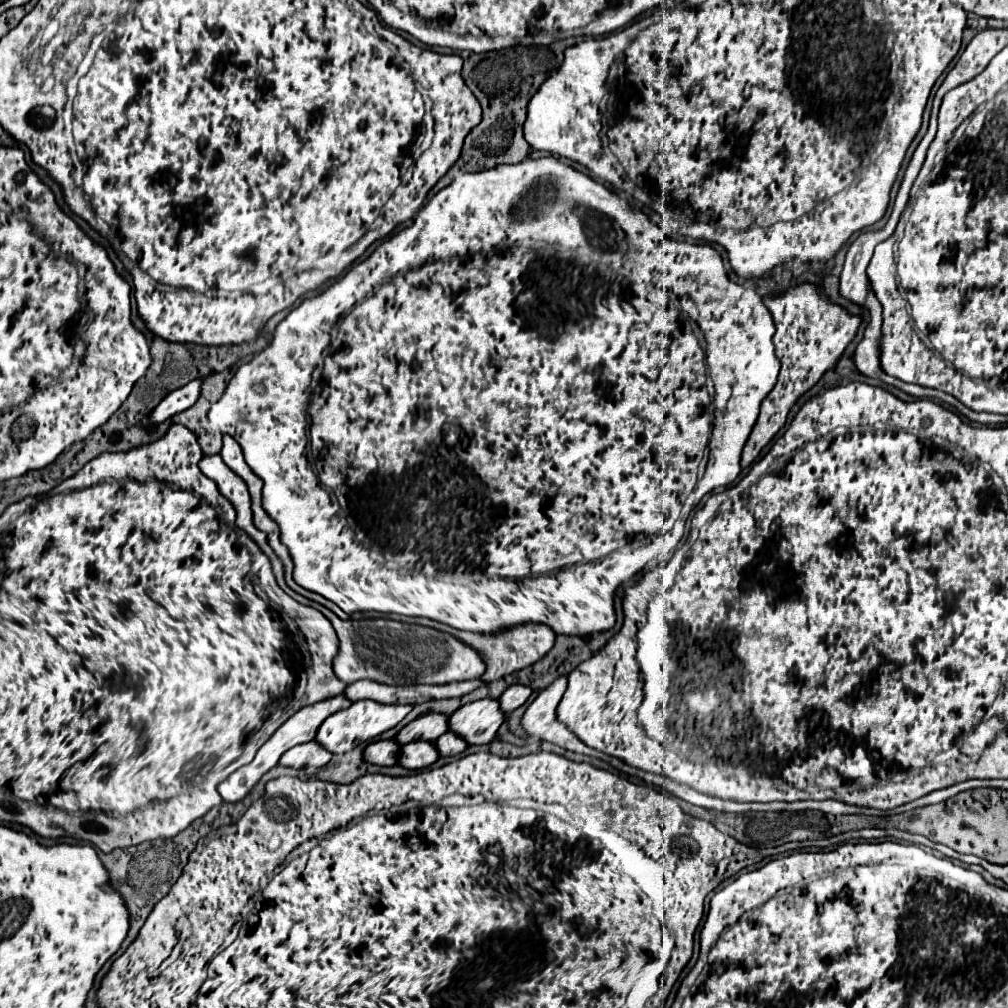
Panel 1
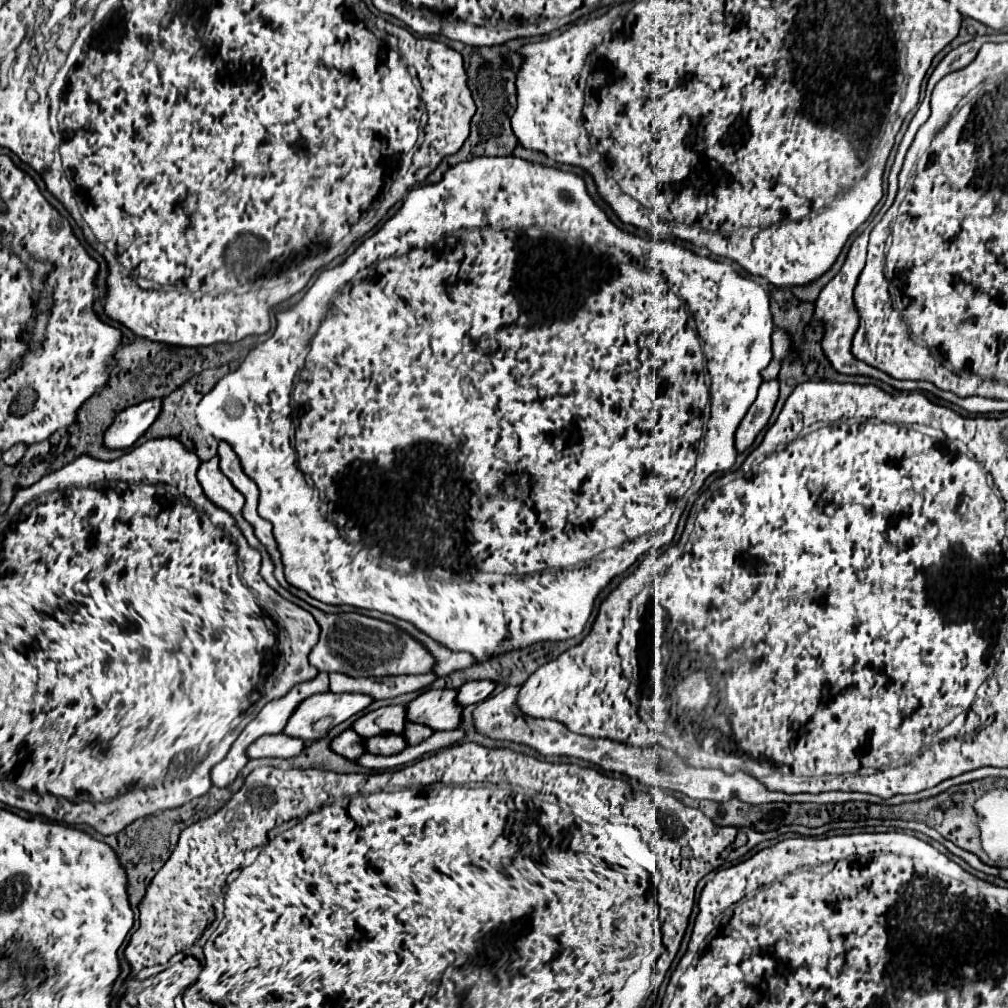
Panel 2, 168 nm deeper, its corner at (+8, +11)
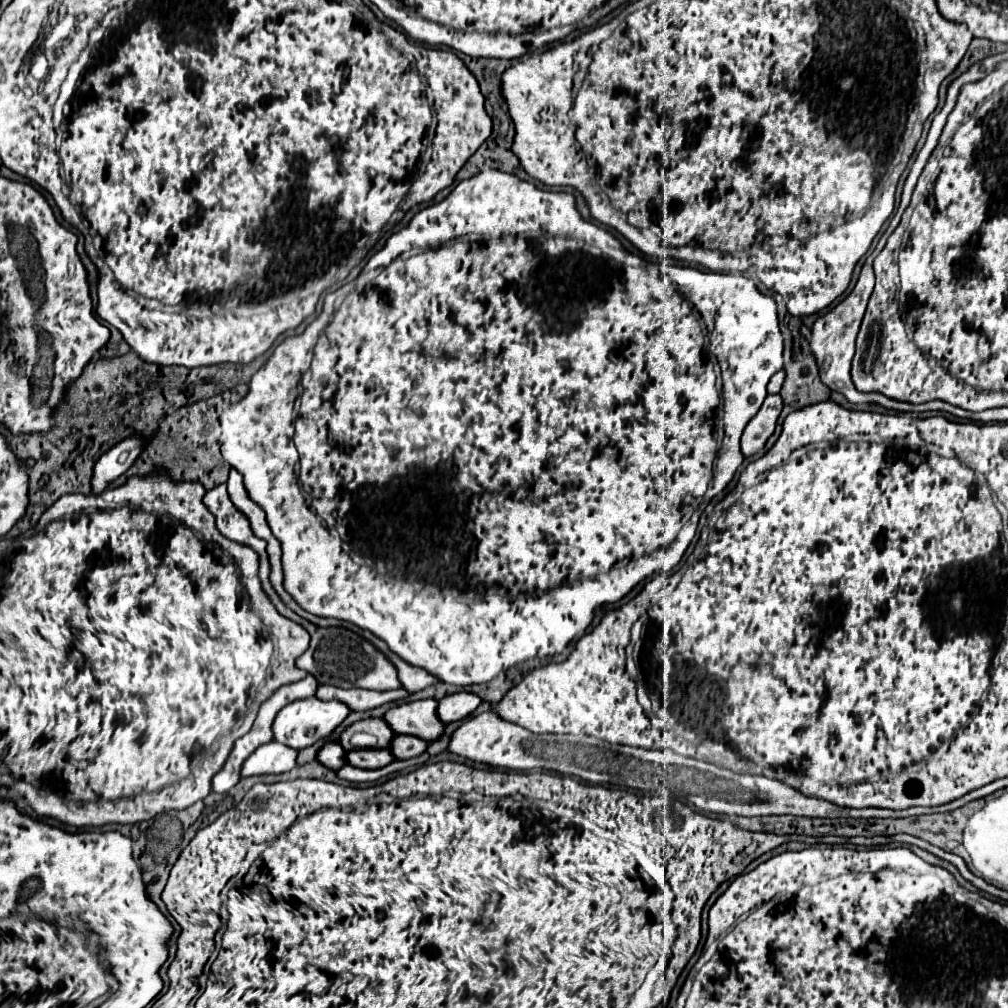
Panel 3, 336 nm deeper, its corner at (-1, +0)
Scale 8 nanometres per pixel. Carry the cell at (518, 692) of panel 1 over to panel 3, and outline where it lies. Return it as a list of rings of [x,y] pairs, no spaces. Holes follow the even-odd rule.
[[[458,692],[452,696],[446,696],[440,700],[438,706],[438,716],[440,720],[444,720],[446,724],[462,720],[466,716],[470,716],[478,706],[480,706],[480,698],[472,692]]]

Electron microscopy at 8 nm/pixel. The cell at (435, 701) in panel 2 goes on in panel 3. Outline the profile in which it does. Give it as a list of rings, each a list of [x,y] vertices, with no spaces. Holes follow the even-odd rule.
[[[438,700],[406,702],[386,712],[386,722],[396,734],[412,734],[434,742],[444,734],[444,722],[438,720]]]

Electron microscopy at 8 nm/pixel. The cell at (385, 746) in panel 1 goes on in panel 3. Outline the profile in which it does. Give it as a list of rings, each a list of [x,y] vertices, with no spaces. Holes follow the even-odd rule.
[[[328,742],[324,744],[324,748],[318,752],[318,760],[332,768],[332,770],[340,770],[342,766],[346,766],[346,750],[338,744],[338,742]]]

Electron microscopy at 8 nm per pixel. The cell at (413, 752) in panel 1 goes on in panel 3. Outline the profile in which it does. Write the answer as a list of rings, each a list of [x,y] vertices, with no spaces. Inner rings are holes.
[[[358,748],[358,750],[350,750],[346,758],[356,768],[382,768],[396,760],[394,754],[386,748]]]

